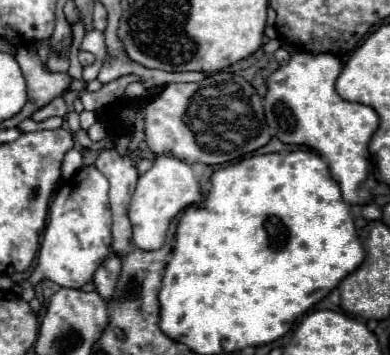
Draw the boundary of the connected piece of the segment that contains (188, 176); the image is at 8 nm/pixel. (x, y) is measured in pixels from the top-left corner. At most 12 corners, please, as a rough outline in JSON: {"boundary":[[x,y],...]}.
{"boundary":[[157,157],[139,177],[133,245],[161,249],[171,219],[201,201],[191,165]]}

